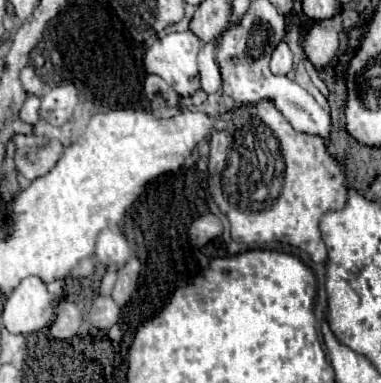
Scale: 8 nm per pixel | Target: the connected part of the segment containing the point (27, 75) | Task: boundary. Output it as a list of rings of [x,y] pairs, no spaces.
[[[33,67],[21,69],[21,85],[23,85],[23,89],[25,89],[29,95],[37,95],[37,97],[41,95],[43,83],[41,83],[41,79],[35,75]]]

